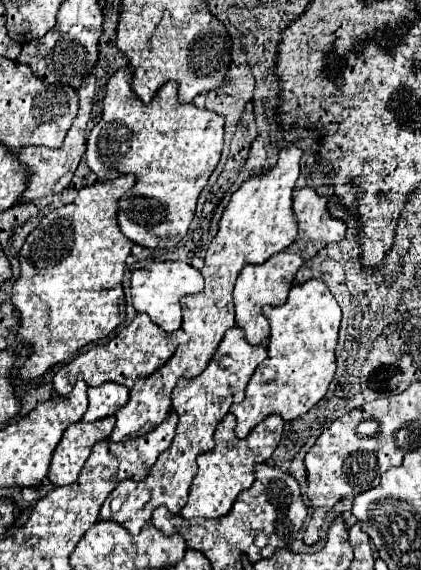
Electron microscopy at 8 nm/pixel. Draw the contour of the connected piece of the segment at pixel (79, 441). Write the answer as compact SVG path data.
M115 416L101 418L97 422L75 422L71 424L59 446L53 452L53 460L49 466L49 482L55 486L65 486L77 480L85 460L91 454L91 448L101 438L107 438L115 426Z

